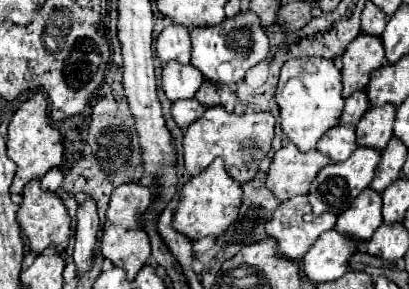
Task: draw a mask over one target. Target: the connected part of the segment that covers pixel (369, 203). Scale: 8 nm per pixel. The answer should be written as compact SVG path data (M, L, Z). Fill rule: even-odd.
M365 188L353 204L337 218L335 230L343 234L351 234L351 238L367 240L371 234L383 224L381 216L381 194L373 188Z

